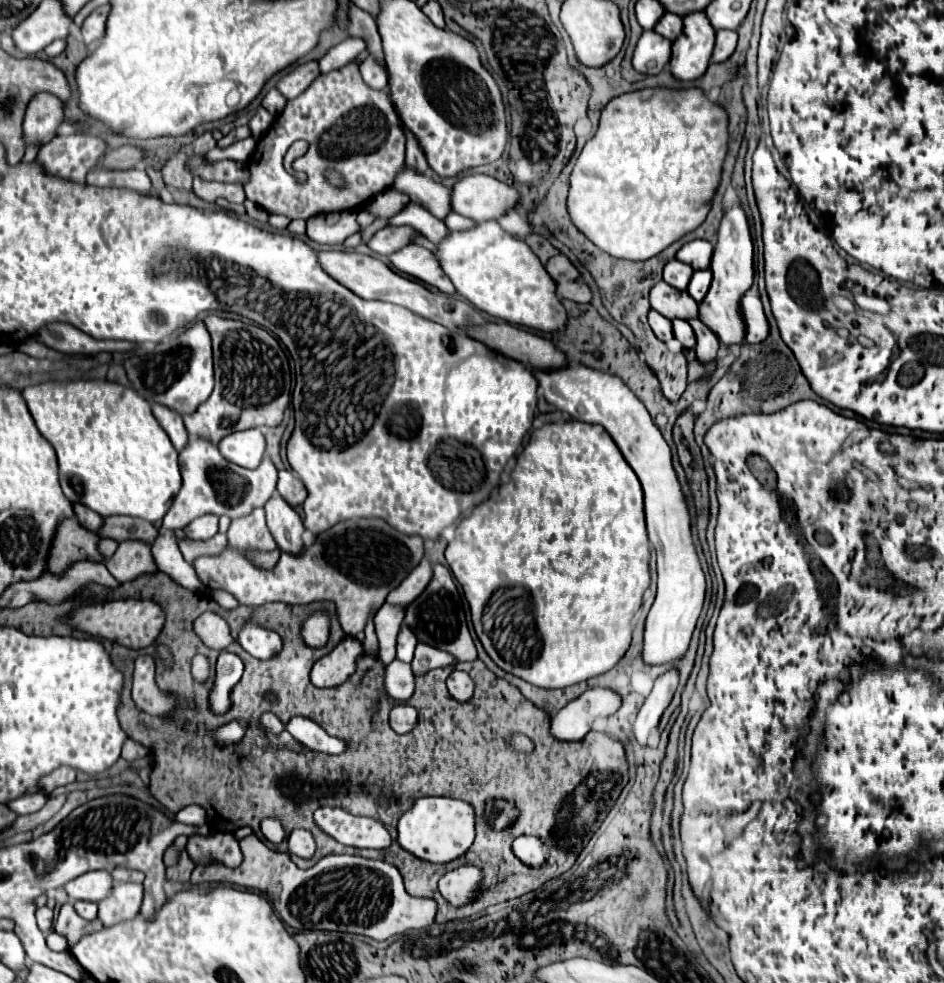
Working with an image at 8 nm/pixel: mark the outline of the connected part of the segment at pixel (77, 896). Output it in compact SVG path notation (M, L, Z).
M94 870L68 882L64 888L72 900L98 902L110 894L110 888L114 888L114 878L106 870Z

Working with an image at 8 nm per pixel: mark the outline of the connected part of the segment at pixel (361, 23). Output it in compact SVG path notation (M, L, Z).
M354 4L350 6L350 28L348 28L348 32L354 38L364 38L372 56L378 62L384 62L382 42L380 42L380 34L378 34L378 28L376 28L376 20L368 12L364 12L362 8L358 8Z

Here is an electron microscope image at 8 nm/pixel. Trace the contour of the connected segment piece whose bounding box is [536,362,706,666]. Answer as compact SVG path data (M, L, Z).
M572 362L558 372L536 372L544 398L576 420L600 424L614 438L626 462L630 460L644 488L644 508L650 544L658 556L658 594L646 618L644 630L644 662L648 666L672 666L688 650L696 620L704 606L706 580L696 554L690 528L690 512L680 480L672 466L672 452L662 432L654 424L644 404L634 396L626 384L610 374L592 370L584 364Z

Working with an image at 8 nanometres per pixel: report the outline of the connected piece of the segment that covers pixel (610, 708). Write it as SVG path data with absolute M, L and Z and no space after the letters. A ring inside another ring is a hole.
M590 688L552 718L550 732L558 740L582 740L598 718L612 716L620 706L622 698L618 692L608 688Z

